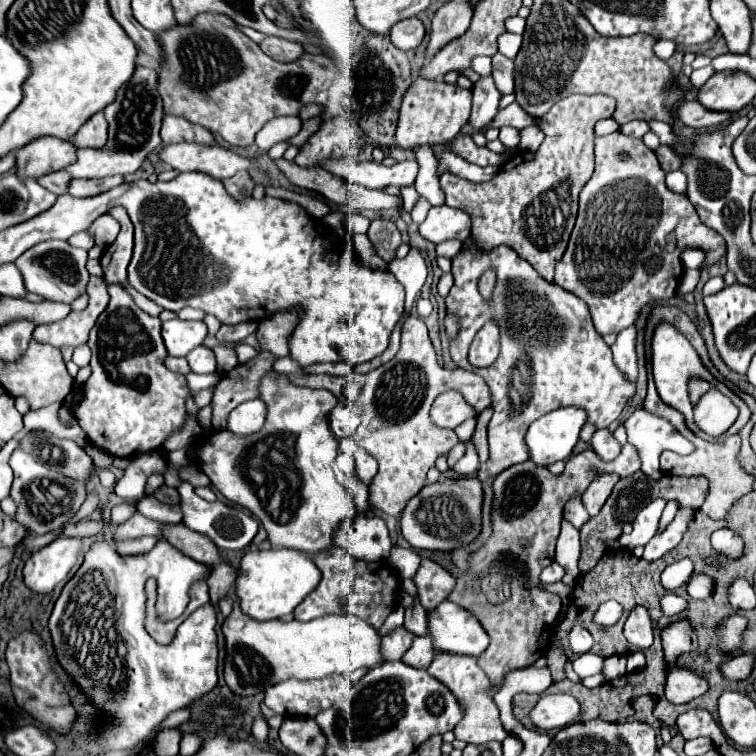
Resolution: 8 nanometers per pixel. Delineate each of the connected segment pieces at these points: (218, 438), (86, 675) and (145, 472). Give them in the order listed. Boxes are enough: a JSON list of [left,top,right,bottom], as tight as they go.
[[199,371,357,553],[49,541,217,753],[115,449,167,503]]

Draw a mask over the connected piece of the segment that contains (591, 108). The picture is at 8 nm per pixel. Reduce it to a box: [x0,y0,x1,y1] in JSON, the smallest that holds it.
[439,95,613,281]

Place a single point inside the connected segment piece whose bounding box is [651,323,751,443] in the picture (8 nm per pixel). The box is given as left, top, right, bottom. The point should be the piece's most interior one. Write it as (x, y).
(675, 363)

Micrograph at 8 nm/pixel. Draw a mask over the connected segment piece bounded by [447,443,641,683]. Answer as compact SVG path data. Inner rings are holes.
M627 443L621 449L621 455L611 463L603 463L595 453L591 453L591 449L585 449L567 461L561 475L553 475L545 467L525 461L505 469L495 477L491 507L493 533L485 545L471 553L467 573L457 577L457 585L447 597L449 601L473 613L481 627L485 627L485 633L489 635L489 647L483 651L483 655L477 657L477 665L487 673L491 683L497 683L497 679L501 679L509 669L521 669L535 663L547 649L553 621L561 611L561 599L555 593L541 589L539 575L555 561L555 541L559 537L561 515L567 499L573 493L583 493L599 473L609 473L597 477L583 493L583 503L593 517L603 507L603 501L607 501L619 477L629 477L639 471L639 467L639 453ZM611 471L617 471L619 477L615 473L611 475ZM473 571L495 571L505 575L511 583L511 597L507 603L495 607L493 623L485 623L485 599L479 599L479 585L473 581ZM463 589L467 589L465 595Z

